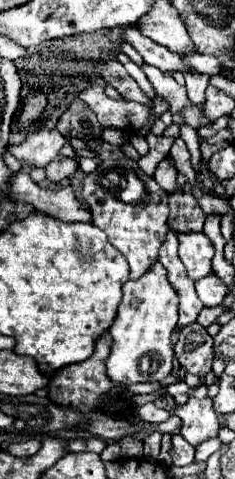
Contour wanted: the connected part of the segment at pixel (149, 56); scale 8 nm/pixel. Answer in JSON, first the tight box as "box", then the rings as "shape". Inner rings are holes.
{"box":[123,27,195,73],"shape":[[[127,27],[123,31],[123,39],[135,47],[135,51],[143,57],[143,61],[147,65],[153,65],[153,67],[167,71],[167,73],[173,73],[173,71],[195,73],[195,69],[189,63],[185,63],[177,53],[171,53],[167,47],[153,43],[149,37],[141,35],[141,31],[137,27]]]}

